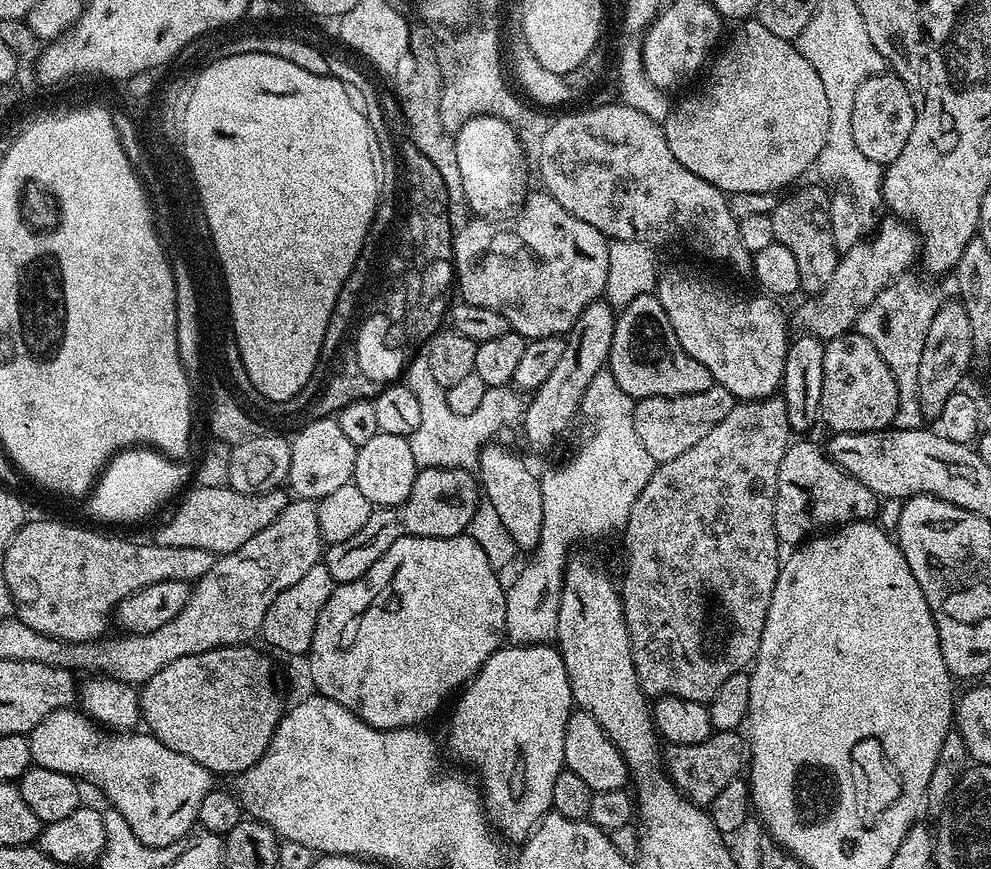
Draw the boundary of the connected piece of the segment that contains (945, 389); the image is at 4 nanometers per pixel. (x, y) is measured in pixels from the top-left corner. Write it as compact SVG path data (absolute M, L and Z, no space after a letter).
M953 298L934 314L930 330L926 330L926 346L922 346L922 363L918 365L918 398L925 417L938 418L942 414L942 405L946 398L961 387L964 375L972 364L974 330L970 330L970 317L959 299Z

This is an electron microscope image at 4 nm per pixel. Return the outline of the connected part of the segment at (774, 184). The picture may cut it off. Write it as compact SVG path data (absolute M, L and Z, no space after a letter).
M755 18L743 21L737 28L740 29L733 34L732 41L719 49L720 57L718 52L711 61L704 85L697 92L690 93L685 100L677 104L675 101L662 127L674 158L678 158L678 162L682 162L690 174L706 178L706 182L718 186L725 194L779 193L795 185L795 180L808 167L811 169L818 154L822 154L826 130L830 130L830 102L826 99L822 78L818 78L818 70L814 70L814 66L802 58L793 41L778 38L778 34L766 30L766 26Z

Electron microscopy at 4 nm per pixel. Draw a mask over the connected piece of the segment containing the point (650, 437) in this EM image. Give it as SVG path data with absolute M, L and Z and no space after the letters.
M713 383L711 388L702 390L702 394L686 394L685 396L655 396L636 401L634 410L634 430L638 430L638 438L642 446L646 446L646 454L657 462L665 464L670 458L678 458L678 454L686 454L690 446L695 446L726 414L730 414L734 397L721 384Z

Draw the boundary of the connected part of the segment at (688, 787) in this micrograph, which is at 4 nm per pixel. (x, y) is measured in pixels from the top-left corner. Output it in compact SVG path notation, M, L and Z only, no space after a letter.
M713 731L710 738L697 744L668 744L663 749L662 759L672 785L687 800L701 806L711 806L714 797L728 783L741 779L746 768L746 740L739 731Z

